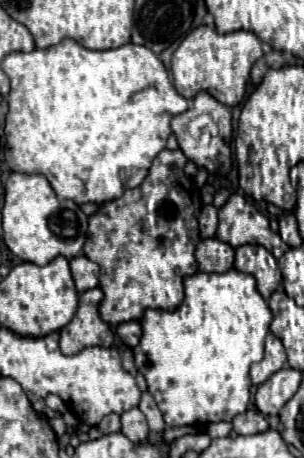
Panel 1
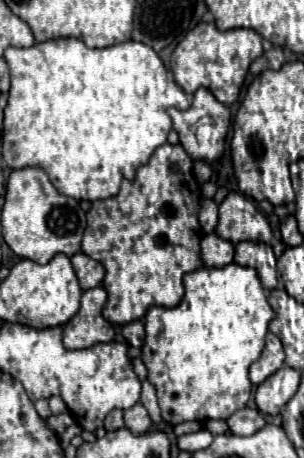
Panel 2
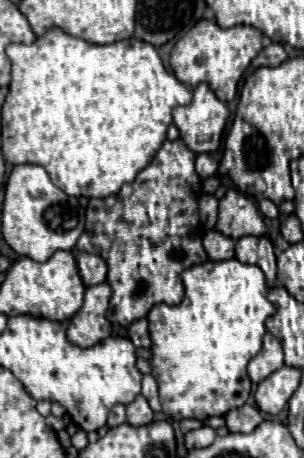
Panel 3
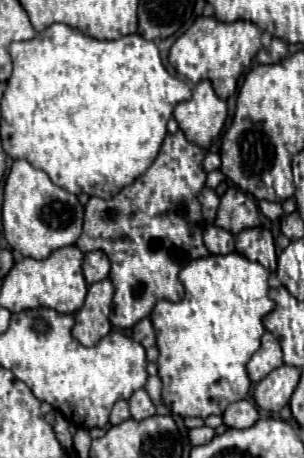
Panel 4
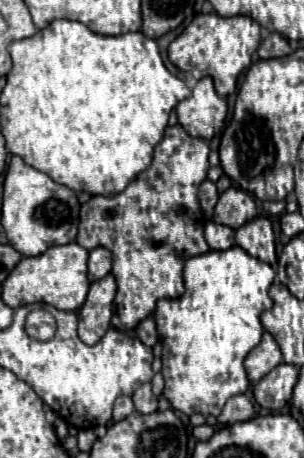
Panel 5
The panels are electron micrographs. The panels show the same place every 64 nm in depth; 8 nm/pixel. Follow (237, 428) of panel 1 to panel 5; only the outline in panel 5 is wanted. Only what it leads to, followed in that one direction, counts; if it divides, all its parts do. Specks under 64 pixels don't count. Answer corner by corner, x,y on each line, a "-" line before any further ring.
238,394
238,396
232,396
226,402
226,406
222,408
222,412
218,416
218,424
220,426
234,424
234,422
240,422
240,420
250,420
252,416
254,416
252,402
244,394

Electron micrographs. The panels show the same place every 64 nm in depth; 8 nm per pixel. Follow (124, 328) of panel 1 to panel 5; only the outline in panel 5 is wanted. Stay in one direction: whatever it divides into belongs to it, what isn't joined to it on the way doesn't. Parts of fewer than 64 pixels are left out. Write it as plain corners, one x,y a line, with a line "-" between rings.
148,316
146,320
142,320
136,328
136,336
140,338
142,344
148,344
148,346
154,346
158,342
158,332
156,332
156,322
154,322
154,316

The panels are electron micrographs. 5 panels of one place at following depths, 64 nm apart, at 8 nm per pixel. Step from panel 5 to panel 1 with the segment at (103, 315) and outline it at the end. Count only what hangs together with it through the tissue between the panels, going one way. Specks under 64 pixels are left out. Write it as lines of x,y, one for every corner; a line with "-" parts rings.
92,288
80,294
80,306
74,318
60,330
60,350
64,354
76,354
88,346
112,346
114,332
100,318
98,306
104,298
100,288

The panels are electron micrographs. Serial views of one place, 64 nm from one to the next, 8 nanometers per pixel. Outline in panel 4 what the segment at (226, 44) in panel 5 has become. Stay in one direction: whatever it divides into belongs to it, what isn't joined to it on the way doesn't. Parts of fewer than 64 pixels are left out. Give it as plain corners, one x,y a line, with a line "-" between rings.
200,16
194,20
194,24
172,44
170,48
170,54
168,54
168,62
176,68
176,72
180,76
186,76
190,78
194,84
200,82
200,80
212,80
212,86
214,86
214,92
226,100
228,96
232,96
236,92
236,86
238,86
238,78
240,74
250,66
254,54
260,50
260,28
252,22
246,22
246,20
236,20
236,22
218,22
218,18
214,16

